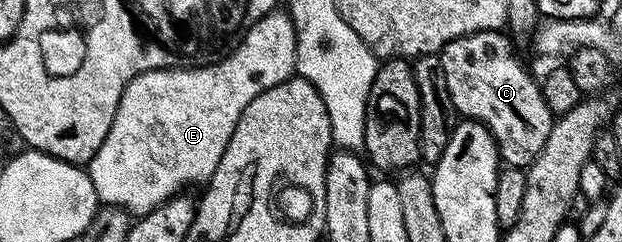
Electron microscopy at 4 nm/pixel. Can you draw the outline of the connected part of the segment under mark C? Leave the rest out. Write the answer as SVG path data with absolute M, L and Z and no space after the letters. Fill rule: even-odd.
M482 30L476 34L466 34L445 44L439 59L445 68L445 84L449 88L449 96L453 100L456 111L464 119L479 122L494 136L500 159L506 165L526 168L538 156L541 148L545 148L545 140L549 140L553 115L545 104L540 83L536 79L534 82L530 72L519 63L519 58L515 55L510 41L512 42L512 39L506 33L497 30Z

